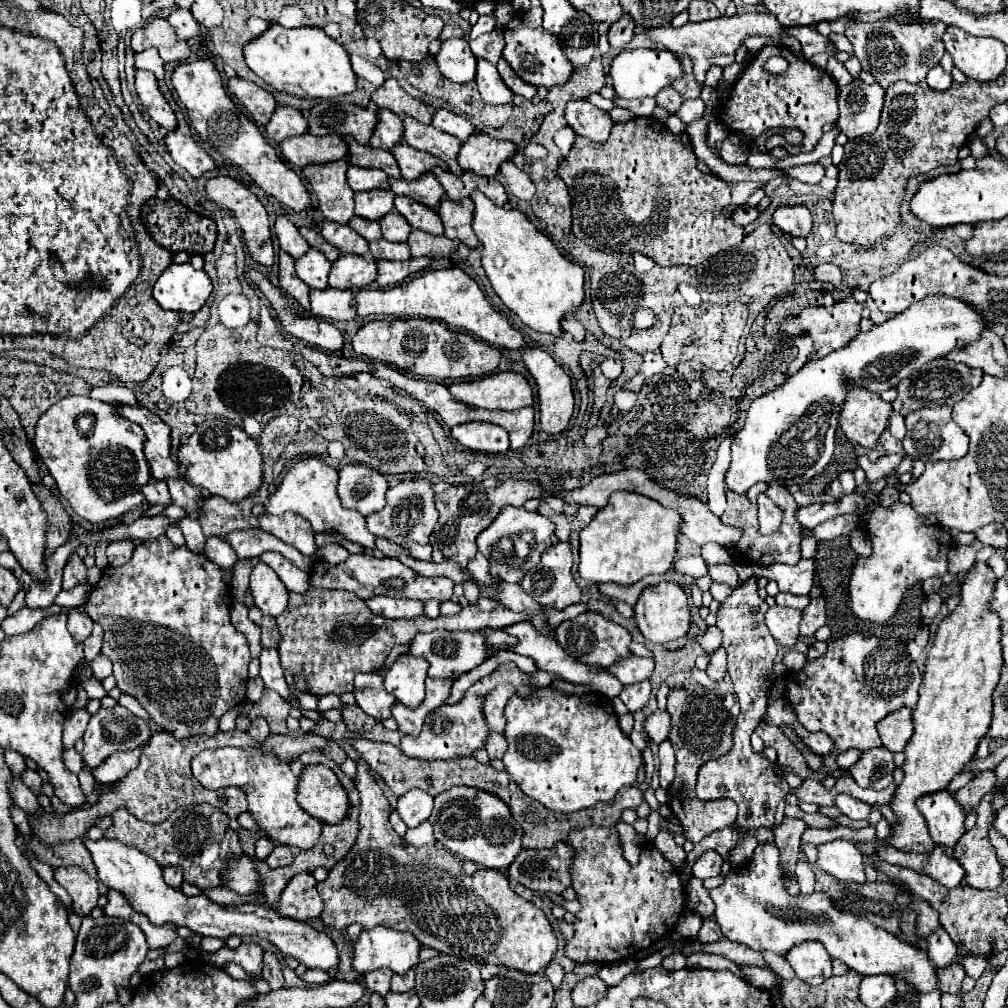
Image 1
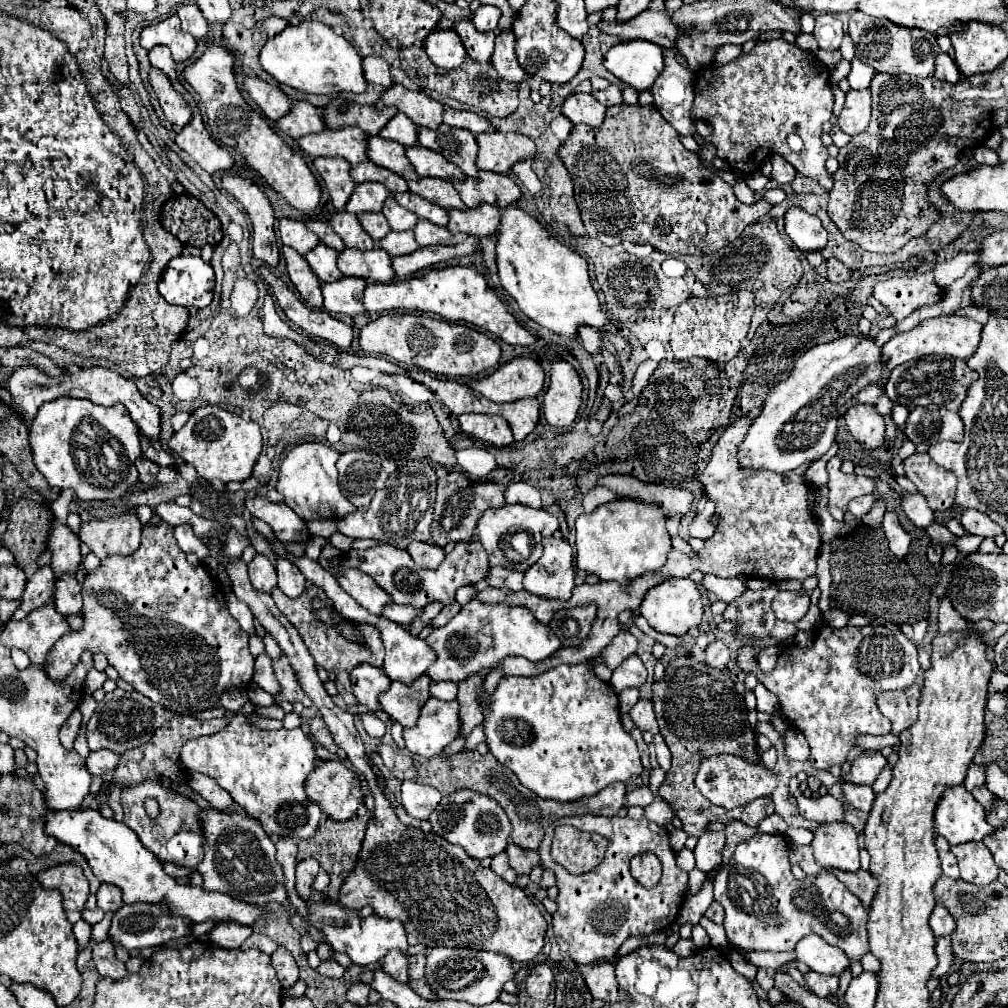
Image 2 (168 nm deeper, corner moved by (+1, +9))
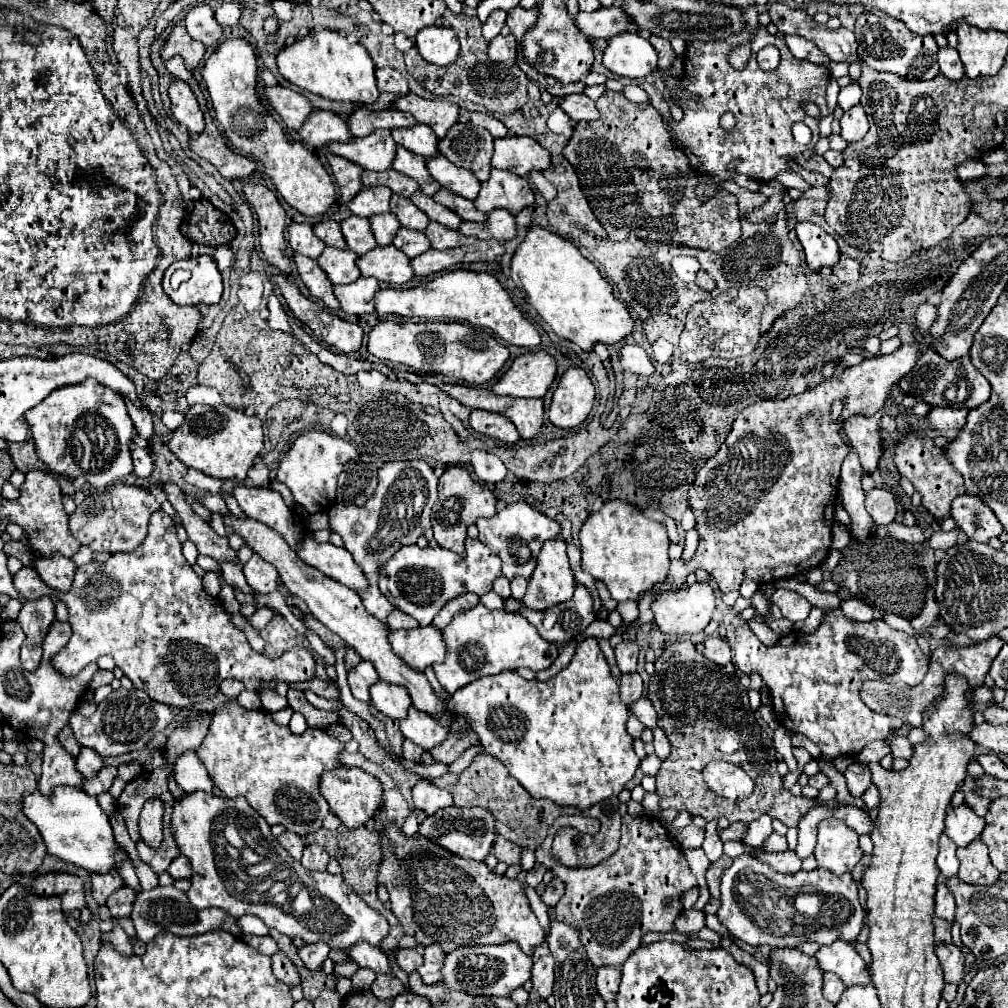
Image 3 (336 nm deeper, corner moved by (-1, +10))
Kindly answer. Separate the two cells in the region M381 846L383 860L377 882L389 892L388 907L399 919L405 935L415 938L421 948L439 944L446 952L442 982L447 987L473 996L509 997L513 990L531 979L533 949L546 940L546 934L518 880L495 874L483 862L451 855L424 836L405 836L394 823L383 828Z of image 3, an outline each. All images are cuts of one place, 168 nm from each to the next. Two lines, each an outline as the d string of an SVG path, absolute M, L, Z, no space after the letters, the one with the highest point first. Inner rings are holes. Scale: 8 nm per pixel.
M388 823L381 838L383 860L379 867L377 882L386 886L390 902L388 907L402 924L405 935L415 938L421 948L439 944L446 953L464 946L497 945L508 942L519 944L528 956L533 949L546 940L546 934L537 916L532 912L524 887L516 879L495 874L483 862L466 860L444 851L437 843L424 836L405 836L398 826Z
M519 944L464 946L446 953L442 969L447 987L473 996L509 997L516 988L531 979L534 957L521 951Z

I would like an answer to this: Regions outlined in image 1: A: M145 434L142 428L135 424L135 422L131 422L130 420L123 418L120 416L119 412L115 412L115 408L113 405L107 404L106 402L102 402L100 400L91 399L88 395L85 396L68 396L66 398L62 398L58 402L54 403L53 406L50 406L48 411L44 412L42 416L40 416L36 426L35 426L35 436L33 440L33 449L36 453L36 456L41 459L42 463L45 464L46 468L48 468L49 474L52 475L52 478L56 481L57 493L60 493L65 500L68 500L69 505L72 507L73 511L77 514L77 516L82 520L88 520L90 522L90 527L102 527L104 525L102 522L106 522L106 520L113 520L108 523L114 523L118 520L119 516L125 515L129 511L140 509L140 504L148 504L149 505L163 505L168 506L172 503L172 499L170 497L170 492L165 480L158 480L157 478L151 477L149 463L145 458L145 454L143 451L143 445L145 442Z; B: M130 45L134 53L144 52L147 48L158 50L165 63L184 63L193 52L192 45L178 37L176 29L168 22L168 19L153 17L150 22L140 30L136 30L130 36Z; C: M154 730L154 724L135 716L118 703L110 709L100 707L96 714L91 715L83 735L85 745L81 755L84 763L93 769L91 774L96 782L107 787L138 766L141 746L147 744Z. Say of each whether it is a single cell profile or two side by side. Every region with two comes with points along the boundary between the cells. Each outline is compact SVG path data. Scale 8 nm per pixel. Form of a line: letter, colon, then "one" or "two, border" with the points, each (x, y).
A: two, border (151, 477), (140, 488), (146, 503)
B: one
C: two, border (140, 748), (135, 747), (129, 750), (113, 752), (99, 765), (92, 768)

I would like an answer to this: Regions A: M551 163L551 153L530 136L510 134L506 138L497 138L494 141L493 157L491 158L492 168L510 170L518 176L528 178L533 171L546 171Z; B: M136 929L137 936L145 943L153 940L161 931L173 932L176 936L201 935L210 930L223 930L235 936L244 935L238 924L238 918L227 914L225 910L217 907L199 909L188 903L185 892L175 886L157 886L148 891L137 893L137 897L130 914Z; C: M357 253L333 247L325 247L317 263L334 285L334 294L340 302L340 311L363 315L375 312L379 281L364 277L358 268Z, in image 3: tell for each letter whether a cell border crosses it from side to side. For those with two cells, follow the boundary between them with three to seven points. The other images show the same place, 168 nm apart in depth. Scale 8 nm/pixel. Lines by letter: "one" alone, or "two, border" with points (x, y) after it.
A: one
B: one
C: two, border (362, 275), (349, 283), (334, 285)

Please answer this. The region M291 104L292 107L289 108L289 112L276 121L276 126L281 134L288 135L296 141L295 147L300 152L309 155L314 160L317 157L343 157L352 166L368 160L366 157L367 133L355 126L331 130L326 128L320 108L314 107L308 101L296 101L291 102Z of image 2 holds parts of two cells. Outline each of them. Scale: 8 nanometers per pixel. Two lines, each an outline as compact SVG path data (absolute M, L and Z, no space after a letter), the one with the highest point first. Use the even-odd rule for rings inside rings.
M296 101L291 104L289 112L276 121L281 134L296 140L309 134L320 133L326 128L320 108L314 107L308 101Z
M355 126L337 130L325 128L320 133L296 139L295 147L314 160L317 157L343 157L354 166L368 160L366 136L367 133Z

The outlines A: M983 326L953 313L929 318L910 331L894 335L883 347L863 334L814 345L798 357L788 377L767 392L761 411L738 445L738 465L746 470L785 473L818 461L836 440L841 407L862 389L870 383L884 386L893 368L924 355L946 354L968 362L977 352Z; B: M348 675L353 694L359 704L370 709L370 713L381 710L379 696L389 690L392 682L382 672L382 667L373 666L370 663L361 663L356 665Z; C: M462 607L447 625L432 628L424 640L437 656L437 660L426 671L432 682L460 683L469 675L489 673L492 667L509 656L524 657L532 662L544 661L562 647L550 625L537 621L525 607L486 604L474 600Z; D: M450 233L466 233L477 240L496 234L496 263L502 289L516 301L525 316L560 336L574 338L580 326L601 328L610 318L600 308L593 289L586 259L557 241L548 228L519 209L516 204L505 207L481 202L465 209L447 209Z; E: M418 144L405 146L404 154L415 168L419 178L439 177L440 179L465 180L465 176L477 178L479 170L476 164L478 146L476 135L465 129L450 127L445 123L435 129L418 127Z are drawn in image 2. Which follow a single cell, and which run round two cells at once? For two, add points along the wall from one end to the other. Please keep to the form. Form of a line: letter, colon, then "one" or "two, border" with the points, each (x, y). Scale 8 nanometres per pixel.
A: two, border (882, 347), (881, 351), (885, 361), (885, 370), (876, 381), (876, 384)
B: one
C: one
D: two, border (496, 204), (499, 214), (499, 224), (496, 233)
E: two, border (418, 144), (442, 154), (466, 175)

